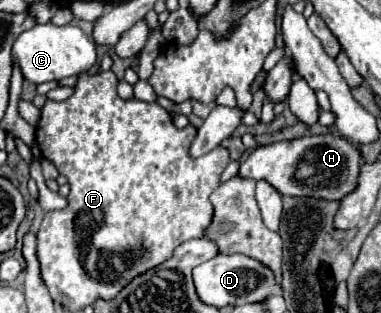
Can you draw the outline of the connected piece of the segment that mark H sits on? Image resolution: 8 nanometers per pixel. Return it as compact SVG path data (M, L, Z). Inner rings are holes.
M306 135L292 141L280 141L256 147L252 155L240 165L240 177L266 179L278 193L288 197L314 197L324 201L340 201L358 185L362 167L360 149L342 135Z

